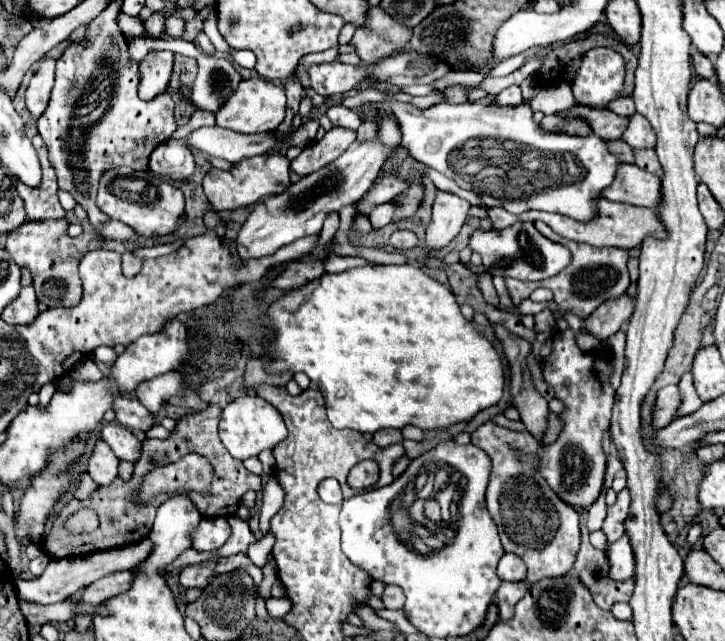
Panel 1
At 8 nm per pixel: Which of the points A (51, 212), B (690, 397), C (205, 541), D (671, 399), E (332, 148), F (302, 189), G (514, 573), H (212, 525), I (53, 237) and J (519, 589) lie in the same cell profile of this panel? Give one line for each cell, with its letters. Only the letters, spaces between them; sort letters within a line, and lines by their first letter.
A
B
C H
D
E
F
G
I
J

